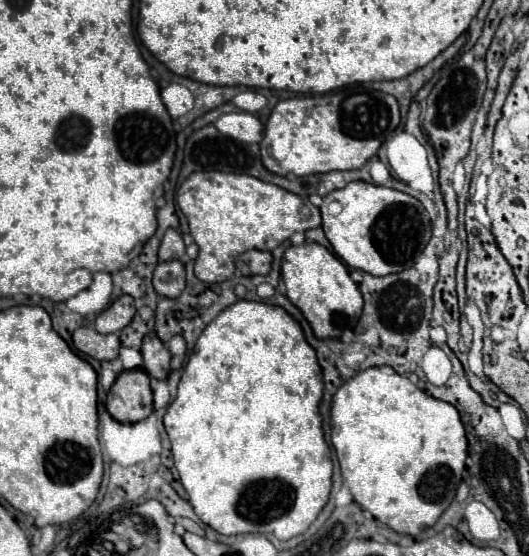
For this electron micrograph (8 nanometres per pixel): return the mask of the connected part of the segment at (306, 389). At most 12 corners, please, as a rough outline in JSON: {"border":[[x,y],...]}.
{"border":[[283,309],[199,335],[163,425],[195,515],[301,535],[323,375]]}

